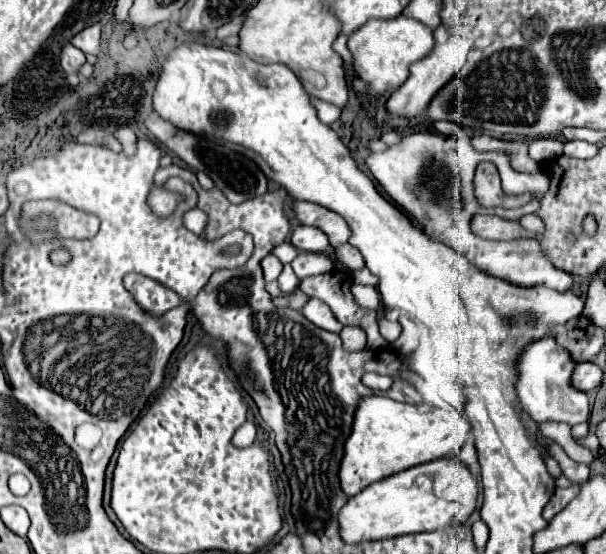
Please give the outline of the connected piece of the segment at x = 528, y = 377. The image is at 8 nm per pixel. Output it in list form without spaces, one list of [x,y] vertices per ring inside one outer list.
[[[544,336],[536,342],[530,342],[520,352],[518,372],[516,372],[516,392],[518,400],[526,408],[526,412],[536,420],[556,420],[566,422],[570,426],[578,422],[586,422],[590,416],[590,400],[584,392],[578,392],[570,384],[570,376],[574,370],[574,362],[564,348],[560,348],[554,338]]]

